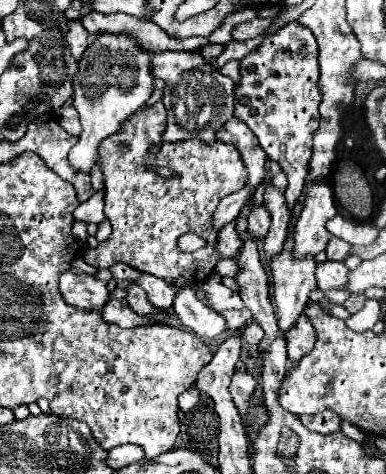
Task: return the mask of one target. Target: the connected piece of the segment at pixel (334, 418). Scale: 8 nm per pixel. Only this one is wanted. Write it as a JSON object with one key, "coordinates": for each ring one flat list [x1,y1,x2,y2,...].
{"coordinates":[[328,410,318,412,318,414,300,414,298,418,308,430,318,432,318,434,328,434,328,432,340,430,340,416,334,412,328,412]]}

